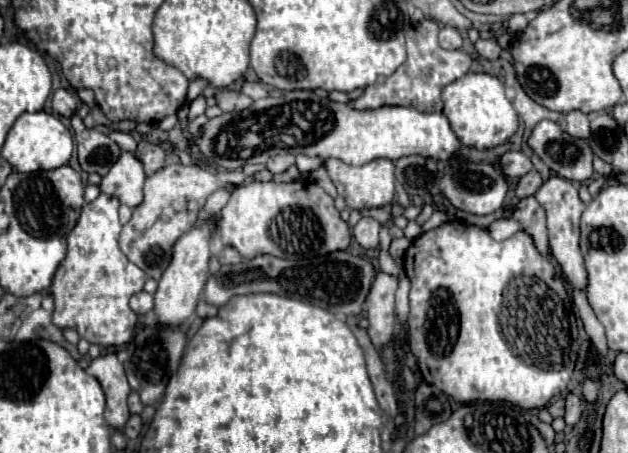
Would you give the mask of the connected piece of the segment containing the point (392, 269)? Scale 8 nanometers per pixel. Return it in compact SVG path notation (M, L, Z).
M381 223L381 231L379 231L379 237L381 237L381 247L379 247L379 269L387 275L393 275L393 277L401 277L403 275L403 269L393 261L393 257L389 255L389 243L391 243L391 237L389 237L389 225L387 223Z

